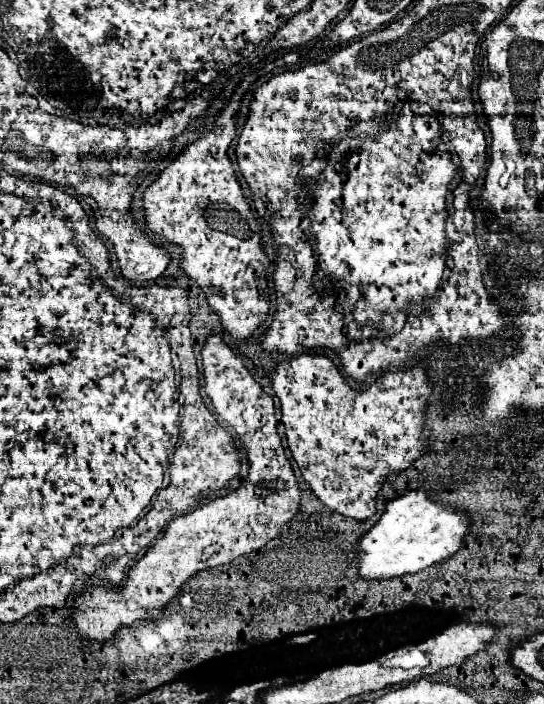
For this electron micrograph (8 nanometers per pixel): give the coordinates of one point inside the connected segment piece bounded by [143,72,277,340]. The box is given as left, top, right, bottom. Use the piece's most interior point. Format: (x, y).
(197, 202)

